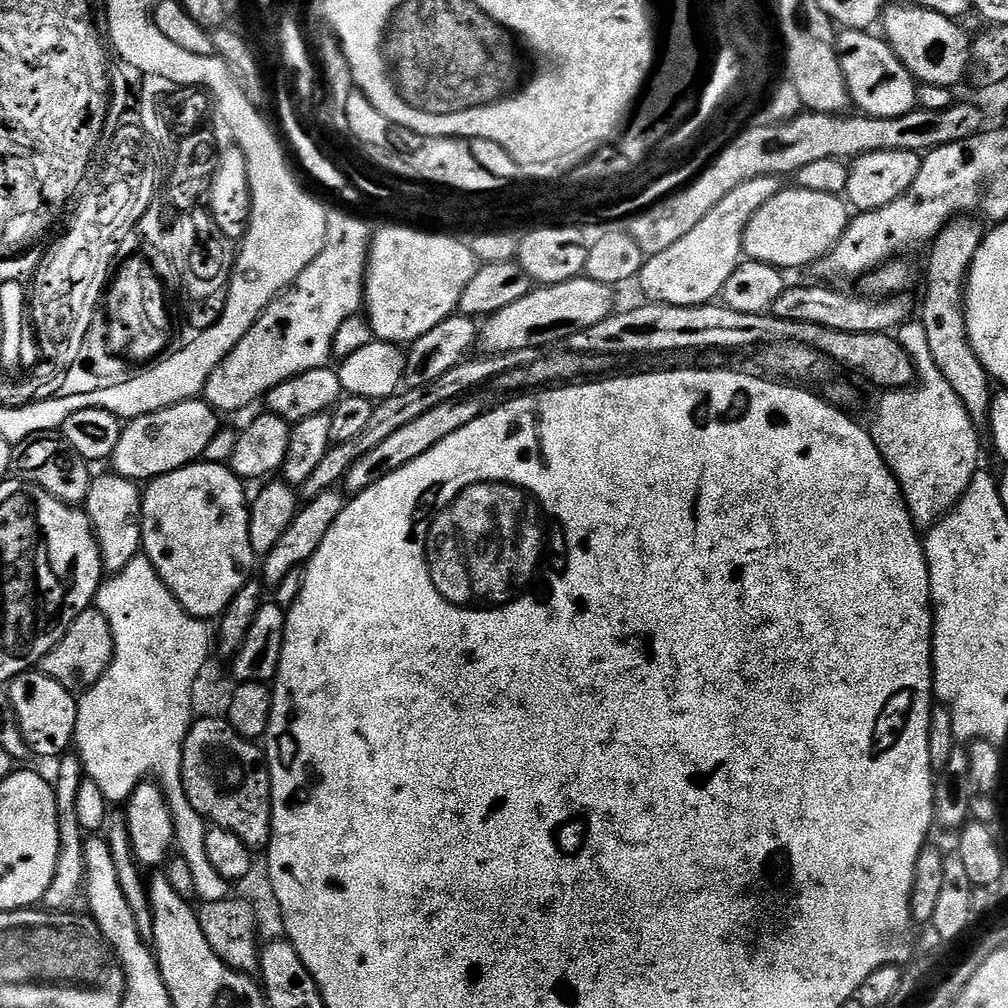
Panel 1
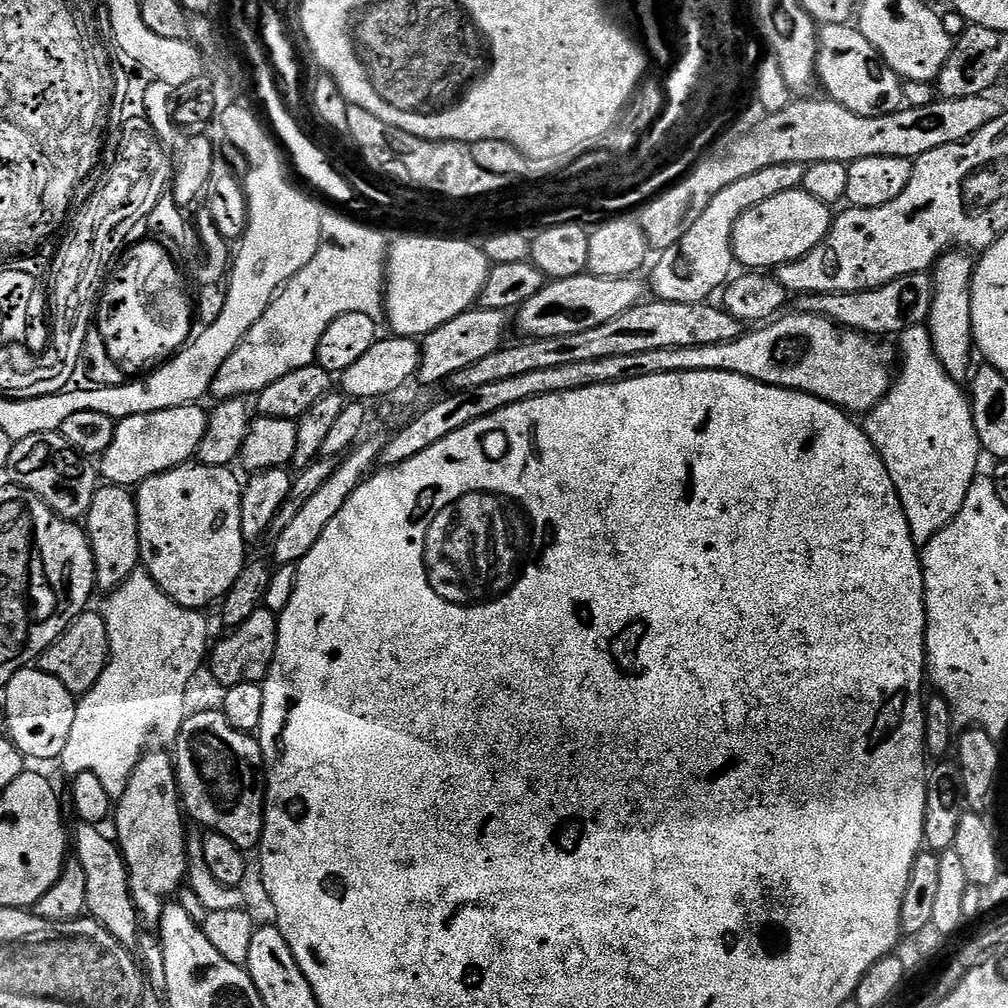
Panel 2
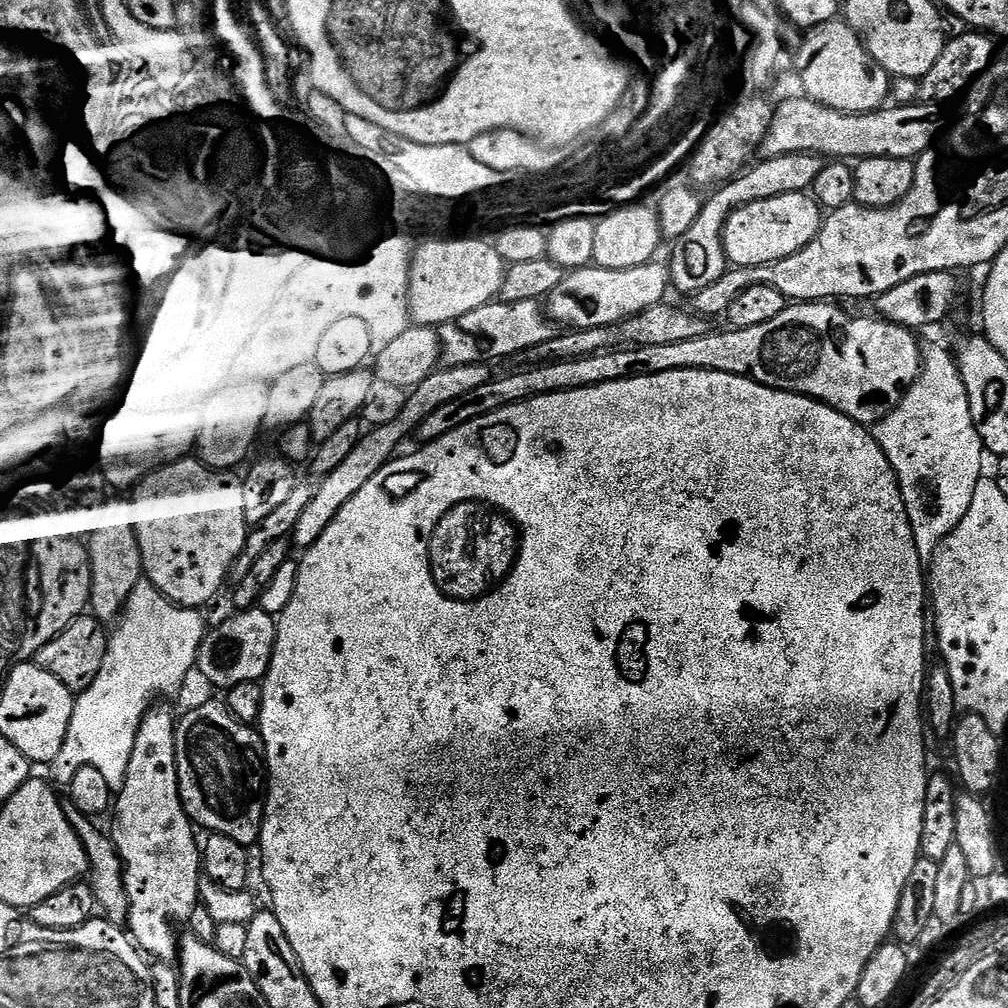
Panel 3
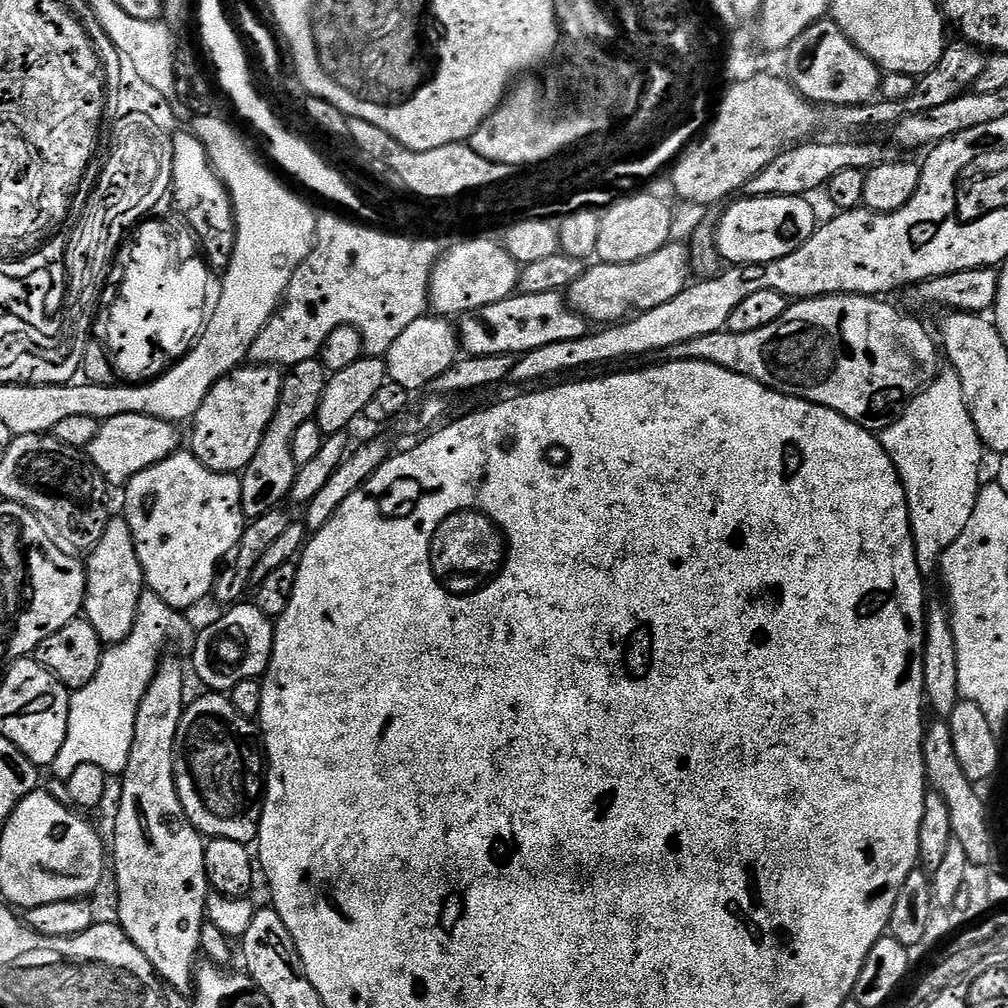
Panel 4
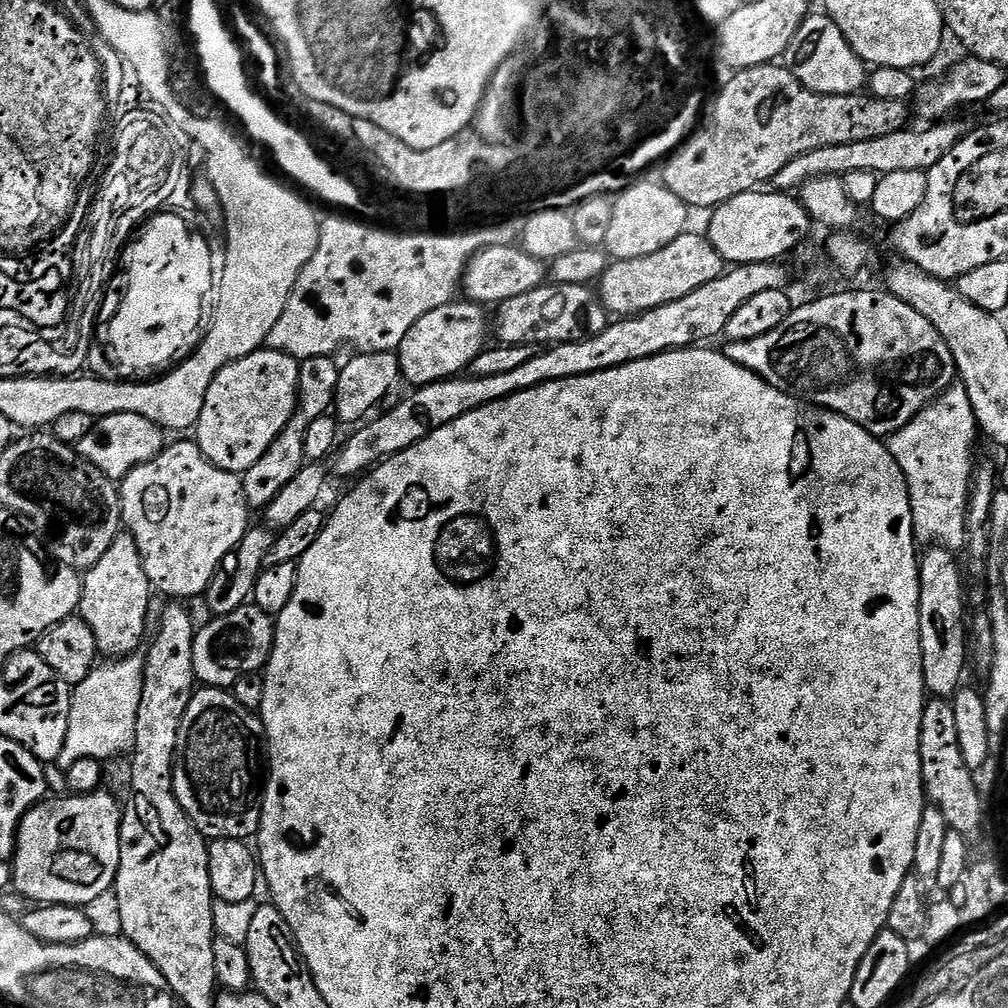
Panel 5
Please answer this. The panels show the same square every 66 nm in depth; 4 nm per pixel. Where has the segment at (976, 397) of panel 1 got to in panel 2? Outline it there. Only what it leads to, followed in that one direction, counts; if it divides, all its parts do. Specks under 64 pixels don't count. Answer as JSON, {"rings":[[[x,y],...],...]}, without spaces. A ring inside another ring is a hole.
{"rings":[[[949,250],[936,261],[934,265],[934,283],[936,290],[932,309],[926,321],[926,327],[934,354],[938,354],[938,362],[950,374],[950,378],[964,382],[973,375],[972,352],[974,356],[974,341],[972,338],[972,273],[974,260],[967,251]]]}

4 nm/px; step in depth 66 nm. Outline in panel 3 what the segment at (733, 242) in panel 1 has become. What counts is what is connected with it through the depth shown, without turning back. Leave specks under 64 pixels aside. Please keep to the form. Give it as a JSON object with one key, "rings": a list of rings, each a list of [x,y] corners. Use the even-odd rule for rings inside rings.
{"rings":[[[799,152],[769,156],[759,162],[745,168],[739,176],[729,180],[727,184],[719,185],[709,195],[713,196],[709,200],[707,197],[701,203],[694,226],[690,226],[690,230],[686,230],[686,234],[682,234],[680,239],[671,245],[670,284],[675,291],[677,288],[680,292],[695,294],[710,286],[710,282],[718,282],[718,278],[722,278],[722,274],[726,271],[724,224],[730,218],[730,214],[755,200],[765,200],[791,192],[808,192],[814,178],[818,178],[818,174],[824,169],[826,160],[825,157],[816,156],[813,152]]]}

